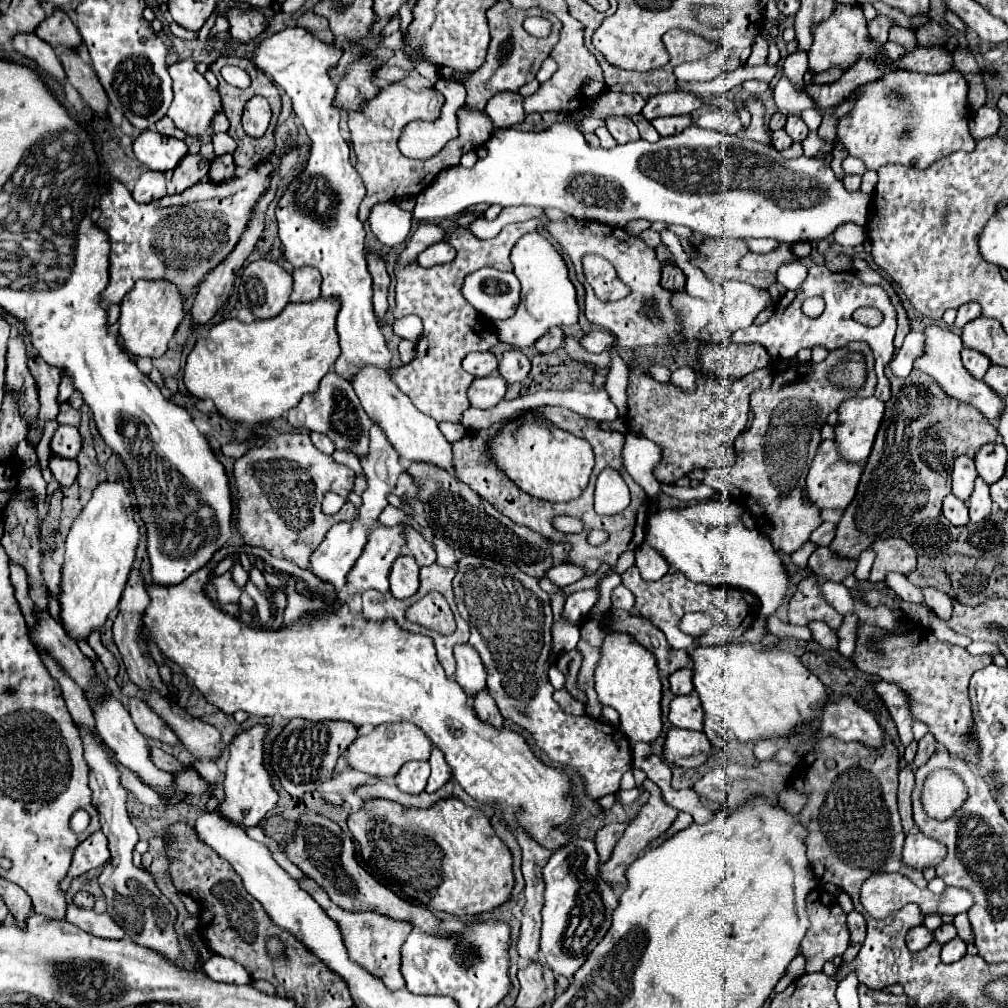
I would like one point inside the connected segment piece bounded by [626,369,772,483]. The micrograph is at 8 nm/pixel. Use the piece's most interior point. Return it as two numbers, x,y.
697,430

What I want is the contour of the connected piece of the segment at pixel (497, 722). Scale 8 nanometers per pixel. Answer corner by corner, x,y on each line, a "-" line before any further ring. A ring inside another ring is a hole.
482,689
480,693
476,693
476,697
474,697
474,709
476,709
476,713
478,713
480,719
490,721
494,727
502,727
504,725
504,719
498,713
498,705
494,705
494,699
490,697
488,689

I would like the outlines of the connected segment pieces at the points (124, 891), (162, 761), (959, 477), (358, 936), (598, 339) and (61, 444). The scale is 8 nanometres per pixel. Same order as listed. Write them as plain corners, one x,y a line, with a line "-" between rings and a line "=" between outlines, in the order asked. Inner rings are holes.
78,727
78,731
80,731
82,745
84,745
84,759
90,767
88,781
92,789
92,805
98,809
102,833
108,837
110,853
112,853
110,863
104,867
100,875
100,887
108,903
108,915
114,917
114,921
126,931
126,935
134,943
144,945
148,949
156,949
166,959
176,961
180,957
180,947
178,947
178,939
174,933
176,909
170,903
170,899
160,893
152,877
132,863
132,851
134,851
134,845
138,843
138,833
126,811
128,791
120,785
120,773
114,763
114,757
110,749
106,747
106,743
102,743
96,731
86,731
82,727
=
152,747
150,751
152,751
152,761
154,761
160,769
164,769
164,771
172,771
172,773
186,771
186,765
180,763
180,761
178,761
176,757
172,757
170,753
166,753
166,751
158,749
158,747
=
958,457
952,471
952,493
960,501
968,501
974,489
974,479
978,477
976,465
970,457
=
312,879
300,881
300,887
306,889
316,899
316,903
340,925
340,931
342,931
344,943
346,943
346,951
348,951
348,957
352,961
356,961
370,975
378,977
392,991
406,987
404,979
402,979
402,973
400,973
400,947
404,945
406,937
412,931
410,923
406,923
406,921
394,921
390,917
384,917
384,915
378,915
378,913
372,913
372,911
368,911
368,913
350,913
350,911
338,909
330,901
330,897
326,895
326,891
318,883
314,883
=
594,329
580,339
580,345
590,353
602,353
606,349
612,349
614,335
608,331
602,331
602,329
=
60,425
50,441
50,447
58,457
78,457
82,449
82,437
80,437
78,427

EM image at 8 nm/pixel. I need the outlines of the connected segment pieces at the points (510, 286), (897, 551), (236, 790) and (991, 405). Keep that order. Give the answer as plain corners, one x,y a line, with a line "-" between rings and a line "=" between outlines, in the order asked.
484,267
466,277
462,295
478,313
490,319
506,319
518,307
520,281
514,273
=
882,539
870,547
876,551
870,583
886,583
886,573
890,571
908,575
916,569
916,551
904,539
=
256,725
240,735
236,735
230,743
230,757
226,763
226,779
224,779
224,801
220,803
220,813
228,817
230,821
242,825
242,827
252,827
262,821
262,817
276,805
278,795
270,783
270,775
266,773
262,765
262,737
266,733
266,725
=
930,325
926,327
926,353
914,363
916,369
928,373
930,377
934,377
942,389
946,389
946,393
950,393
950,397
956,397
958,401
970,403
974,407
978,407
982,411
982,415
986,419
994,419
1000,415
1004,399
998,397
992,389
988,389
988,385
984,381
974,379
962,365
960,361
960,349
962,349
962,339
958,335
954,335
948,329
942,329
938,325

